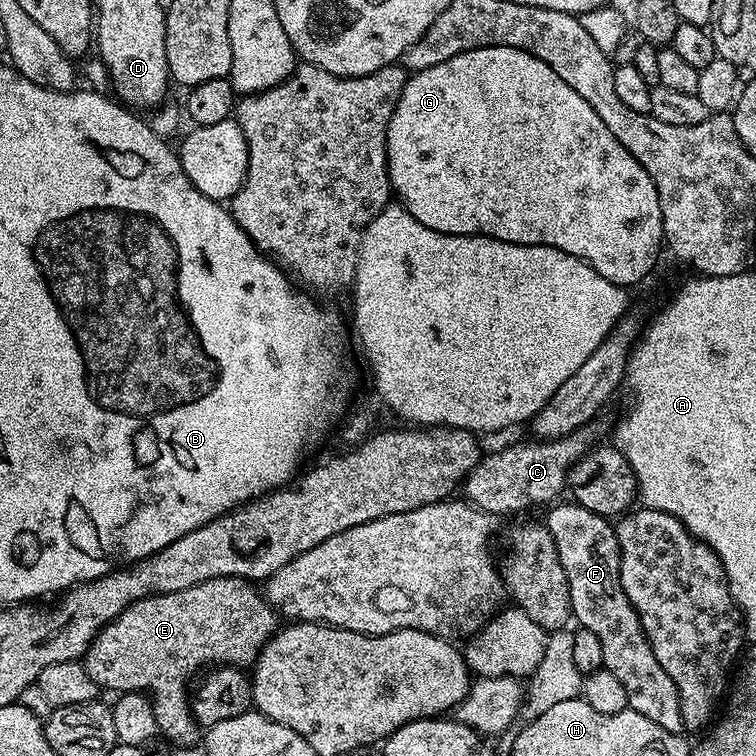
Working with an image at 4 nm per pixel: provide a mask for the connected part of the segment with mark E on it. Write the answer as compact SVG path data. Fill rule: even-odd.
M219 576L198 586L190 586L190 590L147 596L146 599L130 605L114 622L107 624L96 635L96 640L82 658L83 666L97 689L109 688L112 694L143 692L152 701L154 718L161 737L164 735L170 743L177 744L180 748L188 748L191 744L199 745L202 729L192 712L190 699L190 685L194 677L209 666L231 666L244 670L255 665L268 639L278 631L276 609L269 604L267 595L256 588L259 587L253 581L244 580L241 576Z

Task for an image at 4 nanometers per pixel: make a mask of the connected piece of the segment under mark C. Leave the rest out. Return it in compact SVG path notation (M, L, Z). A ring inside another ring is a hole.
M579 430L557 440L532 438L529 444L512 444L501 452L492 452L489 456L487 453L464 481L463 495L472 507L498 518L510 512L524 512L546 500L555 501L560 488L562 492L565 487L568 472L589 451L591 440L588 430Z

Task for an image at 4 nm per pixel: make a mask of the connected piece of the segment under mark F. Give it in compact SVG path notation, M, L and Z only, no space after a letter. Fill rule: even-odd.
M567 503L552 506L557 508L549 510L546 527L554 538L554 546L558 546L566 582L570 582L575 623L593 632L602 644L602 667L622 682L629 709L650 718L650 722L658 722L662 730L683 733L685 726L674 682L670 682L670 674L658 666L658 658L654 658L654 650L650 650L640 620L620 586L620 547L615 527L605 517L586 510L581 504Z

